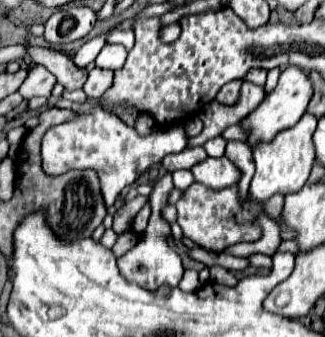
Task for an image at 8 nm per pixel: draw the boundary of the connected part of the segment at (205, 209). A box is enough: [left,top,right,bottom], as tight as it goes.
[175,184,297,252]

